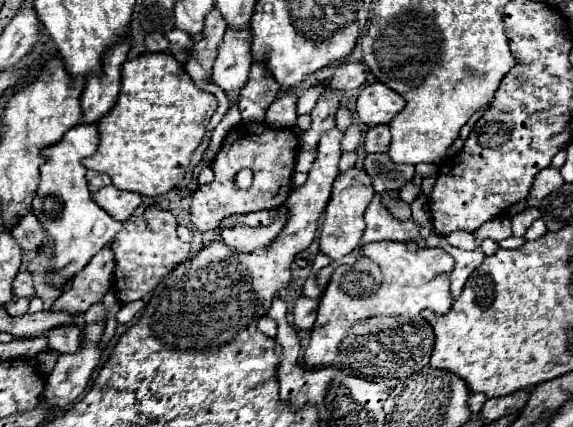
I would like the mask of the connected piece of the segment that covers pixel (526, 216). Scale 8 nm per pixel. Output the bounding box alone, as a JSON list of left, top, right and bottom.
[511,209,539,237]

